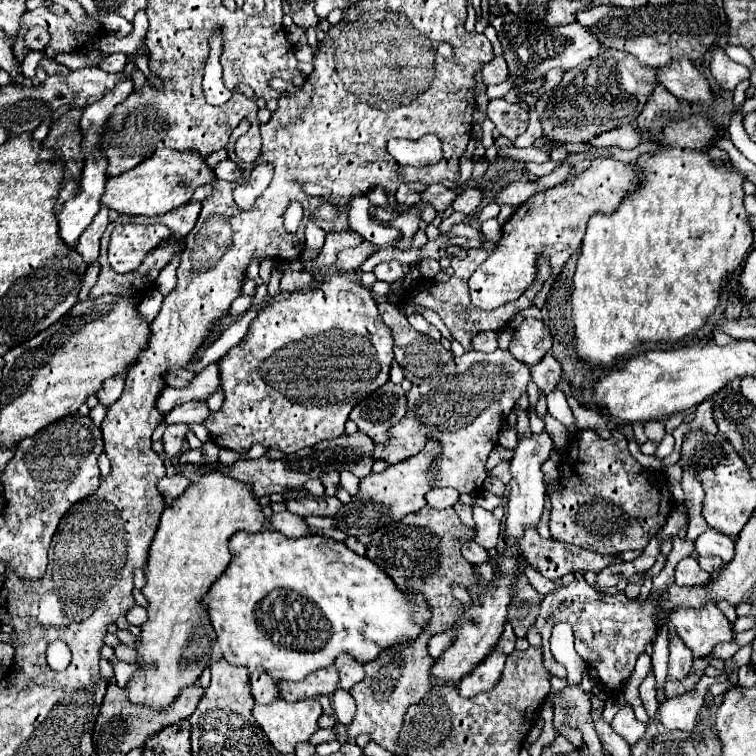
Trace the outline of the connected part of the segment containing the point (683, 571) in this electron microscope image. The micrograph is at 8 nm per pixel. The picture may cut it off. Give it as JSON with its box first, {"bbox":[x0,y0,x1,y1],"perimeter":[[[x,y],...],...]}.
{"bbox":[674,558,712,588],"perimeter":[[[694,558],[680,560],[678,566],[676,566],[674,576],[676,576],[676,584],[678,586],[688,586],[688,588],[692,588],[692,586],[706,586],[712,580],[712,574],[704,572]]]}

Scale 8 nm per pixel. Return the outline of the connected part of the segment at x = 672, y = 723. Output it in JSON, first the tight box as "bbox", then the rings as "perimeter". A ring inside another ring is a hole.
{"bbox":[658,676,712,730],"perimeter":[[[702,676],[692,692],[666,698],[658,704],[658,720],[668,730],[692,730],[696,726],[698,710],[704,704],[704,690],[712,684],[710,676]],[[702,688],[702,692],[698,690]]]}

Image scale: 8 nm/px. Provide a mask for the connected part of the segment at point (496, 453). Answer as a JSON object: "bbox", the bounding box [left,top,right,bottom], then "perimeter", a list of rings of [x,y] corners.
{"bbox":[488,446,512,474],"perimeter":[[[496,446],[494,450],[492,450],[492,454],[490,454],[490,460],[488,460],[488,474],[492,474],[492,468],[496,466],[496,464],[500,464],[502,460],[510,460],[512,458],[512,450],[508,450],[508,448],[504,448],[504,446]]]}

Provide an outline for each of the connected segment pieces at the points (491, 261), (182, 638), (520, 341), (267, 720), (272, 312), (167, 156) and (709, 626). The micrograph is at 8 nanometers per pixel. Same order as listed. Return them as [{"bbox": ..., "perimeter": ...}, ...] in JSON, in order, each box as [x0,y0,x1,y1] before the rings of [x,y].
[{"bbox":[468,156,636,310],"perimeter":[[[602,156],[592,160],[592,166],[570,184],[554,186],[532,196],[528,202],[518,206],[512,218],[502,226],[502,238],[498,244],[494,244],[488,260],[468,280],[470,302],[482,310],[494,310],[506,302],[520,298],[536,282],[538,258],[546,256],[550,260],[552,274],[534,298],[534,306],[542,308],[554,278],[560,274],[566,260],[578,252],[580,236],[584,234],[590,216],[596,212],[612,214],[620,206],[622,198],[634,188],[636,172],[632,166],[628,162],[618,162],[614,158]]]},{"bbox":[126,472,262,712],"perimeter":[[[218,472],[202,476],[202,480],[188,486],[188,490],[180,498],[176,498],[172,506],[164,508],[146,562],[146,586],[142,588],[142,594],[148,600],[148,620],[140,626],[140,634],[136,636],[134,650],[138,654],[140,668],[130,676],[126,684],[128,702],[136,706],[148,706],[150,710],[160,712],[176,700],[176,694],[180,694],[184,686],[196,684],[204,668],[210,664],[212,644],[216,642],[216,632],[212,630],[202,598],[230,564],[228,540],[232,538],[232,534],[240,530],[258,532],[262,530],[262,524],[262,506],[258,504],[250,488],[244,482],[226,480]]]},{"bbox":[510,318,552,366],"perimeter":[[[526,318],[512,336],[510,354],[524,362],[526,366],[534,366],[542,360],[542,356],[552,348],[552,336],[544,322],[536,318]]]},{"bbox":[252,698,322,754],"perimeter":[[[316,698],[298,702],[276,700],[266,706],[256,704],[252,714],[272,746],[282,754],[288,754],[294,752],[298,742],[308,742],[308,738],[318,730],[322,708]]]},{"bbox":[202,274,394,454],"perimeter":[[[332,274],[332,276],[324,276],[320,280],[318,286],[314,288],[308,288],[308,290],[298,290],[298,292],[292,292],[288,294],[286,298],[278,298],[274,300],[272,306],[266,306],[264,310],[258,312],[258,316],[252,320],[250,328],[248,328],[248,334],[242,338],[242,342],[234,348],[230,348],[220,360],[218,360],[218,370],[220,370],[220,382],[222,382],[222,394],[224,394],[224,402],[222,402],[222,408],[218,412],[210,412],[210,416],[202,422],[204,428],[208,430],[210,438],[214,444],[218,444],[220,448],[230,448],[230,450],[236,450],[236,452],[248,452],[252,448],[252,444],[262,444],[266,448],[276,448],[276,450],[282,450],[286,454],[292,454],[292,452],[298,452],[302,448],[308,448],[308,446],[314,446],[322,440],[328,440],[328,438],[338,438],[340,434],[344,434],[344,424],[348,420],[348,414],[350,410],[360,402],[364,400],[368,394],[372,394],[376,388],[380,388],[384,382],[388,382],[388,374],[390,374],[390,362],[394,358],[394,352],[392,352],[392,334],[388,330],[388,326],[382,322],[380,314],[378,314],[378,308],[376,308],[376,302],[370,294],[368,288],[364,288],[362,284],[350,280],[348,276],[344,274]]]},{"bbox":[100,148,216,218],"perimeter":[[[162,148],[162,150],[156,150],[140,166],[120,176],[108,178],[100,204],[104,204],[108,210],[116,210],[118,214],[126,214],[126,216],[148,216],[148,218],[162,216],[186,204],[198,186],[204,186],[214,178],[216,178],[214,172],[206,166],[204,158],[200,158],[196,152],[190,152],[190,150],[178,152],[178,150]]]},{"bbox":[668,602,734,658],"perimeter":[[[714,602],[700,608],[676,606],[668,618],[684,644],[700,658],[706,658],[718,642],[728,642],[734,636],[728,618]]]}]

